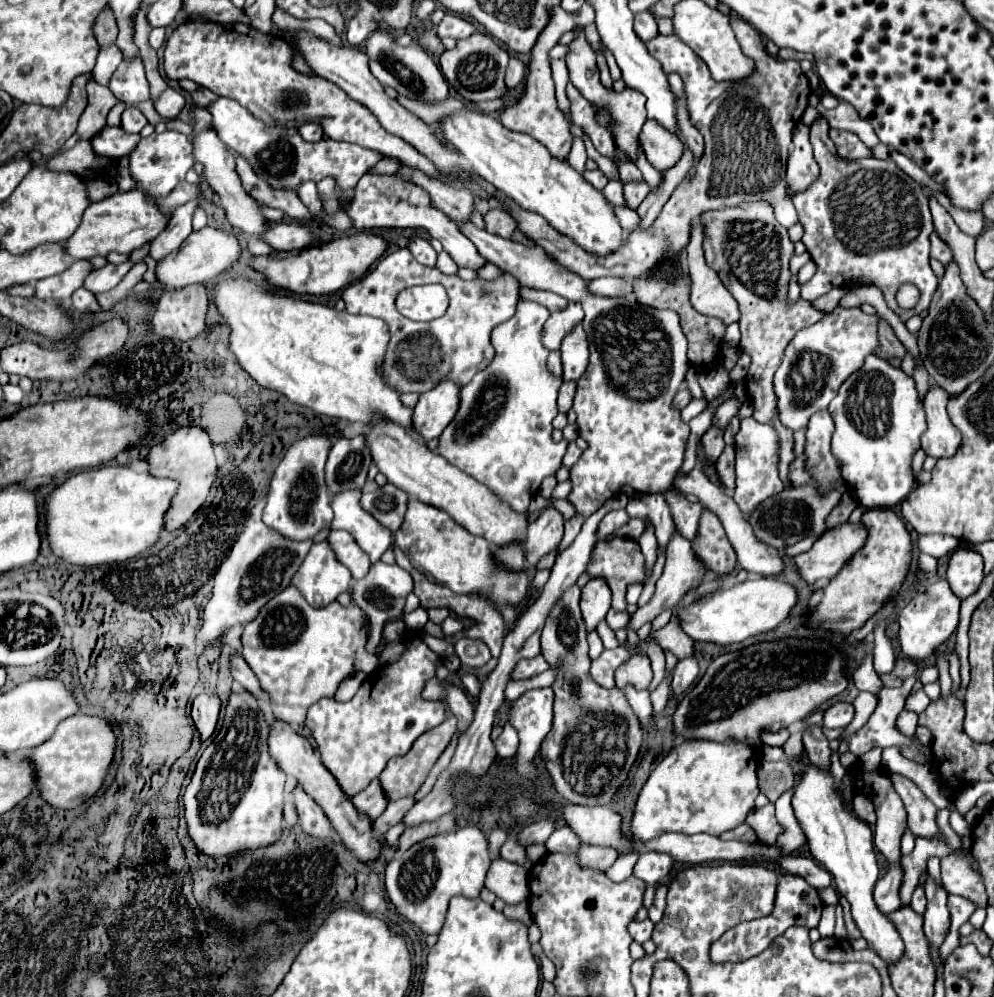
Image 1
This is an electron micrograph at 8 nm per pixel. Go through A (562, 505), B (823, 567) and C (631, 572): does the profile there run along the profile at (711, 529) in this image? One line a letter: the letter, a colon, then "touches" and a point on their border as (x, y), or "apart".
A: apart
B: apart
C: apart

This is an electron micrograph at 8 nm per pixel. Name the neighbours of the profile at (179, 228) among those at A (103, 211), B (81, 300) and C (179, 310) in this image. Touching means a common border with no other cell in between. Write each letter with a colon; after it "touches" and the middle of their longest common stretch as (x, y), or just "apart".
A: touches (163, 229)
B: apart
C: apart

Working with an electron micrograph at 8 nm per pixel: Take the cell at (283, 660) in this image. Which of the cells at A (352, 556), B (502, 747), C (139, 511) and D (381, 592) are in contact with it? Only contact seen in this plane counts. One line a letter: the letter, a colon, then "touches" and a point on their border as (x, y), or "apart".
A: apart
B: apart
C: apart
D: touches (369, 623)

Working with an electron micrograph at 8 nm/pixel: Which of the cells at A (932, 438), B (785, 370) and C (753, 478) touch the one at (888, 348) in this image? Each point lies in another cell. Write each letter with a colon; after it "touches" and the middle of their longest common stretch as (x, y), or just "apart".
A: apart
B: touches (876, 337)
C: apart

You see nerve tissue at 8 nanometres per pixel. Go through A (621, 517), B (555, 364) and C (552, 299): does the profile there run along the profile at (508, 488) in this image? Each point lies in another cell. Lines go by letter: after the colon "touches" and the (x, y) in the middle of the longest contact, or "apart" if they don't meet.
A: apart
B: touches (549, 370)
C: touches (536, 302)

